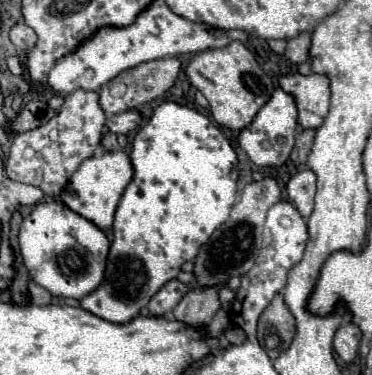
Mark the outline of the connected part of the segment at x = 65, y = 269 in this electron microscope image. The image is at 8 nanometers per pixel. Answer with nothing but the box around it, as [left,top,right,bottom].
[19,199,111,299]

